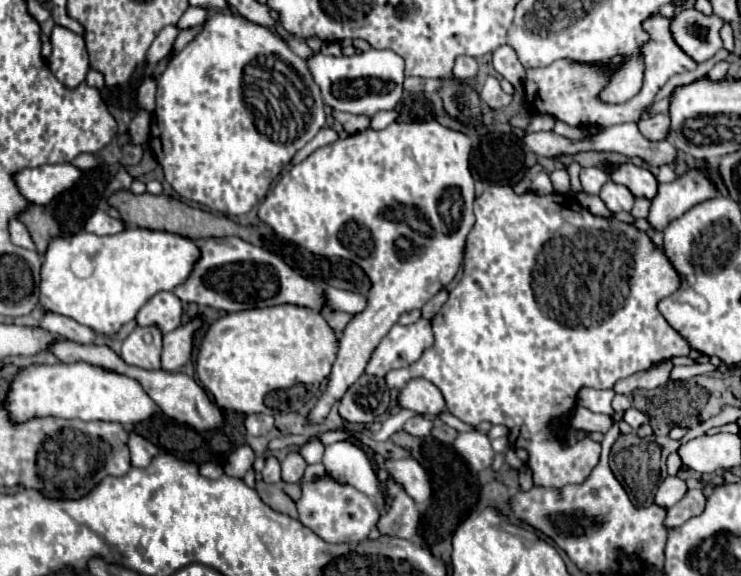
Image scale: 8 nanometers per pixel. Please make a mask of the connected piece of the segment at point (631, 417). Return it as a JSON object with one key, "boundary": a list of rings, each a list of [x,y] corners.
{"boundary":[[[627,409],[627,411],[625,411],[623,421],[625,421],[625,423],[629,423],[629,425],[637,431],[643,423],[647,423],[647,417],[645,417],[641,411],[637,411],[637,409]]]}

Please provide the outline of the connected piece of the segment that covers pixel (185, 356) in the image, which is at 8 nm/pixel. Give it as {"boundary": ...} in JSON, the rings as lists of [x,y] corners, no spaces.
{"boundary":[[[197,317],[195,321],[187,321],[179,329],[163,337],[163,355],[161,355],[163,371],[177,371],[191,359],[193,333],[199,325],[201,325],[201,319]]]}

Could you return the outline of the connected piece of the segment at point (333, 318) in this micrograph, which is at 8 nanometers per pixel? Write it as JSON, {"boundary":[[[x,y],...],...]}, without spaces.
{"boundary":[[[331,313],[331,315],[327,315],[327,323],[329,323],[329,327],[333,329],[335,335],[343,335],[343,331],[345,331],[345,327],[351,319],[353,317],[349,313]]]}

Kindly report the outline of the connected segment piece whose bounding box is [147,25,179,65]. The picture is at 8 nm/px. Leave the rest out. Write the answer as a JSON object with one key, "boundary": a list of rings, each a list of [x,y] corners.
{"boundary":[[[169,25],[167,29],[163,29],[155,37],[155,41],[151,43],[151,47],[147,51],[147,65],[155,65],[157,61],[161,61],[171,51],[171,45],[173,45],[177,33],[179,33],[179,29],[175,25]]]}

